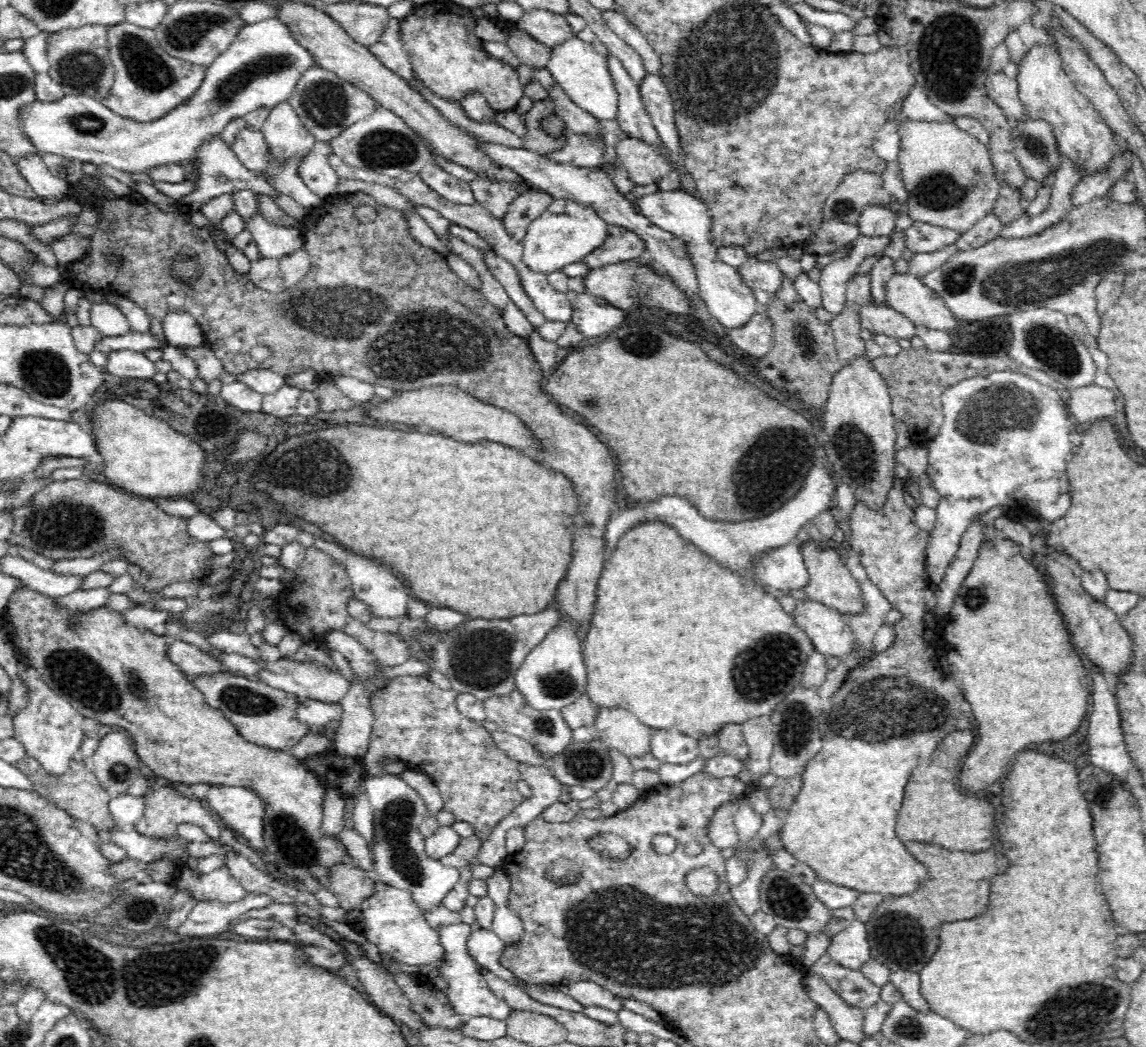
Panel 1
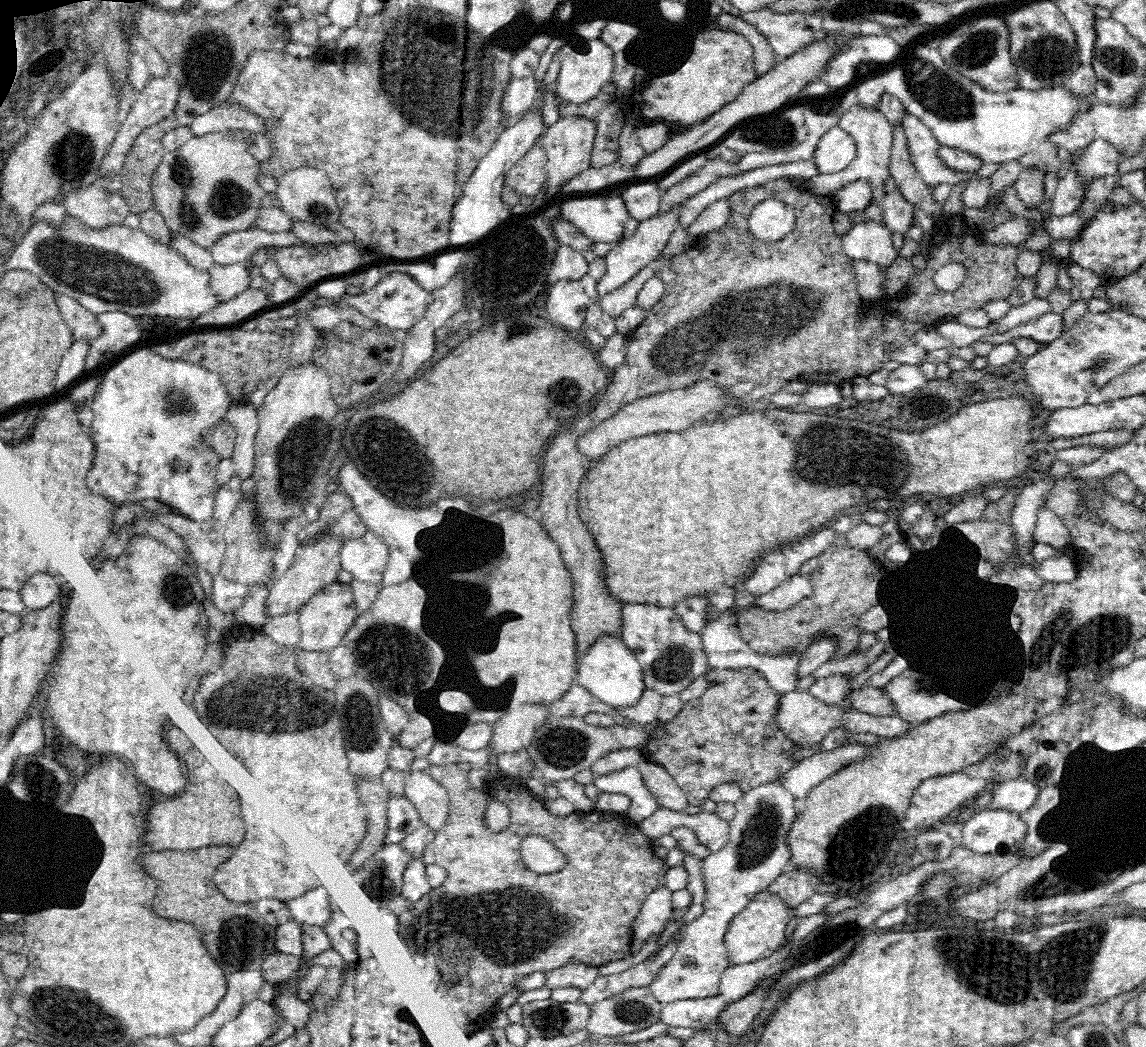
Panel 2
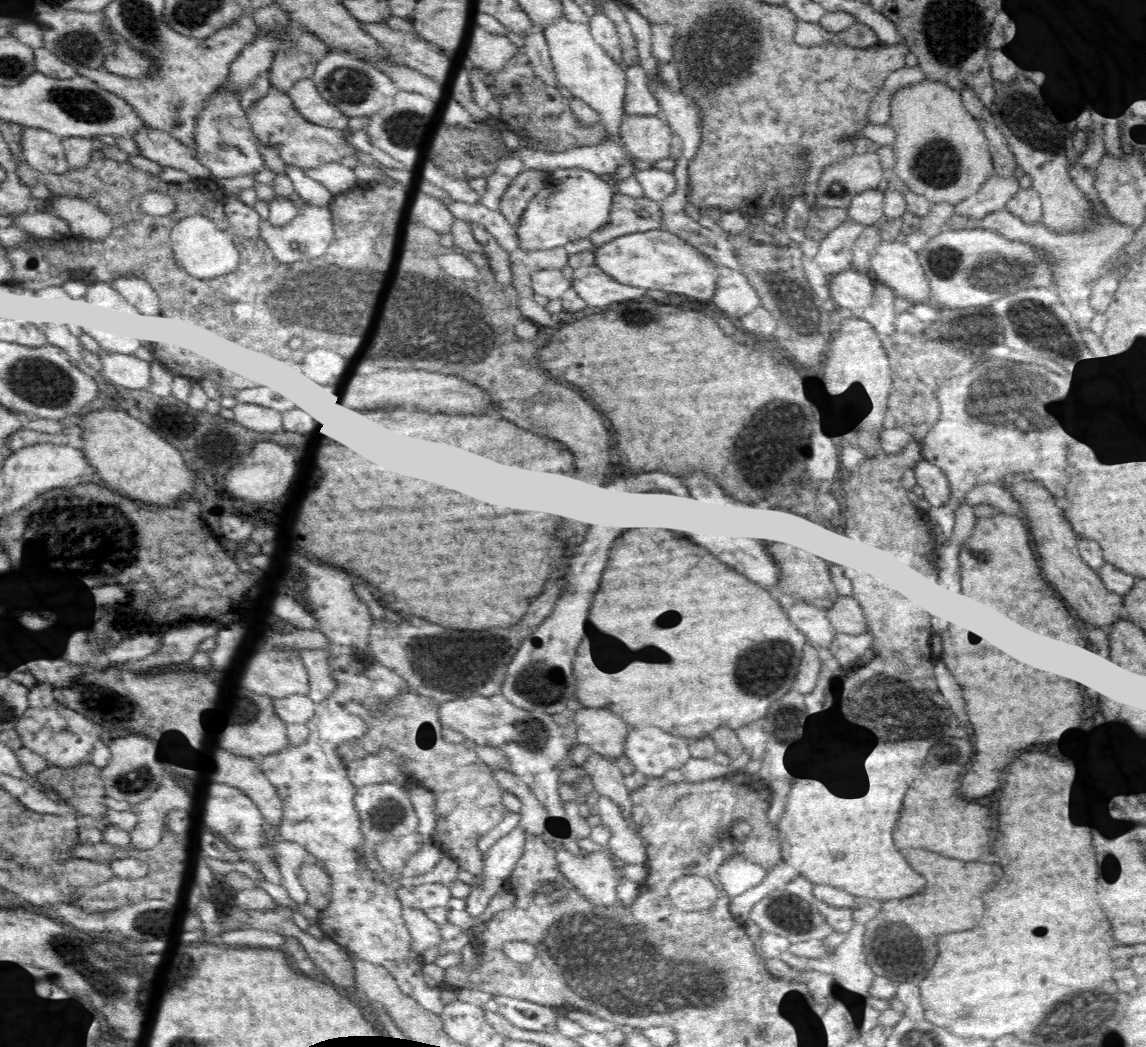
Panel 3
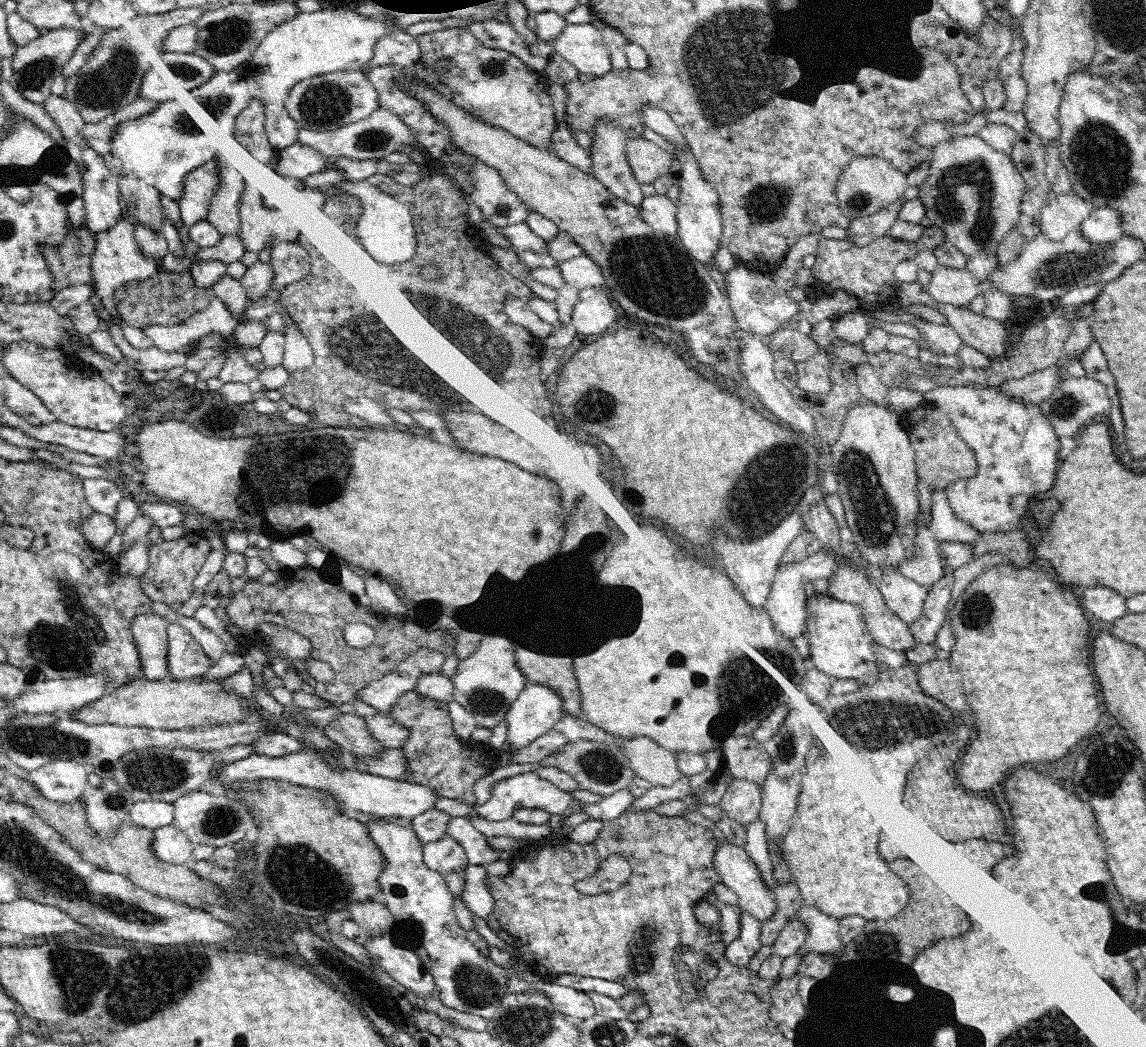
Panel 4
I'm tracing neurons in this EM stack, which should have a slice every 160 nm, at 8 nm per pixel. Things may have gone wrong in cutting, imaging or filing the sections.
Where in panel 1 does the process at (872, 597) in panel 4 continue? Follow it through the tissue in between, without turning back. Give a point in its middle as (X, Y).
(831, 583)

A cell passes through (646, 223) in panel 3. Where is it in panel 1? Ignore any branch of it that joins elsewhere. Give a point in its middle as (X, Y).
(621, 245)

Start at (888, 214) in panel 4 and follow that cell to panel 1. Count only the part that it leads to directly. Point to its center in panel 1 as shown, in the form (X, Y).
(831, 236)

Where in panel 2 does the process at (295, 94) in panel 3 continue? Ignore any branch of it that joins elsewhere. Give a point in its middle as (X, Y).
(872, 135)

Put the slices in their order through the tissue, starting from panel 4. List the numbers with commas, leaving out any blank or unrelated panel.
4, 2, 1, 3

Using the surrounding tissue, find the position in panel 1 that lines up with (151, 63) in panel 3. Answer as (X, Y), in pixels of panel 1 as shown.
(135, 83)

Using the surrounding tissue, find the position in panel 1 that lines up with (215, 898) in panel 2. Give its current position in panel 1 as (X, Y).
(922, 897)

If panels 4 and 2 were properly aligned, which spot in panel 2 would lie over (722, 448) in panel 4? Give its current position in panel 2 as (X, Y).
(444, 436)

